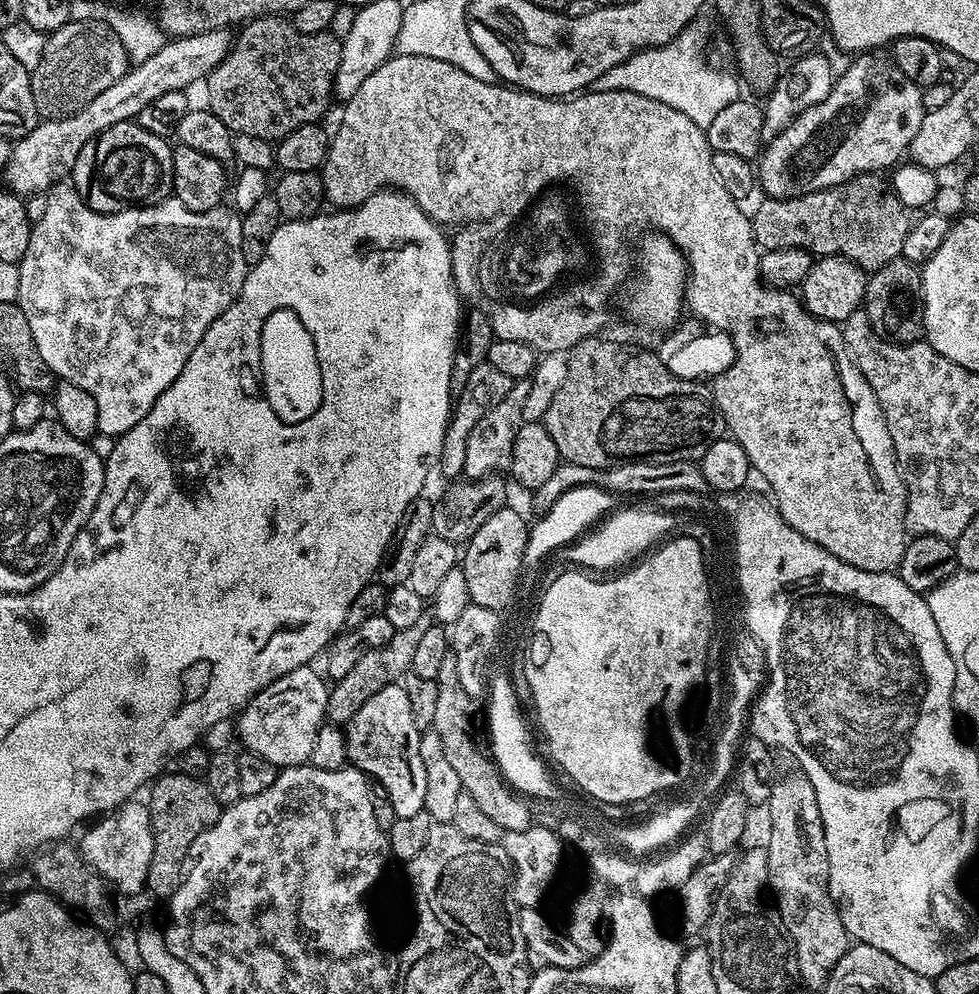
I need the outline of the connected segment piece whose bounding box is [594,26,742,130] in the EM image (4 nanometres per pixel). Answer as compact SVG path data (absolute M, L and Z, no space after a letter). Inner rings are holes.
M689 26L668 44L643 48L626 58L620 65L608 69L594 83L595 91L622 90L666 102L674 110L682 110L690 122L708 129L714 117L730 102L741 99L742 84L735 75L719 72L704 61L704 32L697 26Z

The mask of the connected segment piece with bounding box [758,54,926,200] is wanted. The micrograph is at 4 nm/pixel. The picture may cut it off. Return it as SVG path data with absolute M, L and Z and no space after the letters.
M860 54L853 60L856 61L841 76L839 73L835 77L830 94L826 94L826 98L822 102L818 102L818 106L810 106L810 110L806 110L794 123L786 126L786 130L782 130L782 134L778 134L778 138L767 141L766 147L758 160L758 184L761 189L764 187L763 195L765 197L785 200L791 196L805 196L808 192L817 192L830 186L838 186L852 176L860 176L863 172L879 173L884 170L880 168L889 167L888 169L891 169L901 159L899 156L903 157L907 153L914 134L918 134L918 126L922 126L922 118L926 111L922 102L922 90L914 82L910 82L910 78L906 78L906 74L902 74L902 70L898 70L898 66L892 63L891 59L884 57L883 60L880 54Z

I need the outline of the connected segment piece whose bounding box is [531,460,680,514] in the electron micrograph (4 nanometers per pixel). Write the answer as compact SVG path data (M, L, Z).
M626 460L610 468L578 466L562 462L554 470L554 474L550 474L550 478L546 478L546 482L542 482L542 486L538 486L531 493L532 504L537 508L537 513L546 513L567 491L576 487L604 488L611 494L621 492L624 496L640 496L645 492L646 495L656 498L663 492L676 491L676 480L672 480L672 472L680 472L680 468L672 468L672 462L653 460Z

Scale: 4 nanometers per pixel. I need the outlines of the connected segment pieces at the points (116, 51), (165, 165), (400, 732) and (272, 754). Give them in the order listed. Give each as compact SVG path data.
M71 19L66 26L62 26L45 39L42 62L38 62L38 66L31 69L34 106L44 120L61 120L78 114L78 110L94 102L94 98L98 98L102 90L107 90L110 86L114 86L114 82L122 79L129 67L130 61L122 42L118 42L116 35L106 25L99 20Z
M127 120L110 126L94 141L96 148L96 177L86 191L86 203L95 212L125 212L127 208L138 208L150 204L161 204L173 195L172 149L173 145L163 136L150 134L138 122Z
M403 683L378 690L378 694L367 700L362 710L358 710L358 714L354 714L346 725L344 737L349 761L388 791L393 813L402 818L411 818L413 814L424 811L426 766L422 766L421 735L422 730L414 722L410 698Z
M305 666L290 670L290 674L260 691L239 713L239 743L244 743L247 751L258 754L258 758L266 758L266 762L273 764L277 770L309 763L316 735L321 724L325 723L329 685L324 684L325 677L320 677L314 669Z

